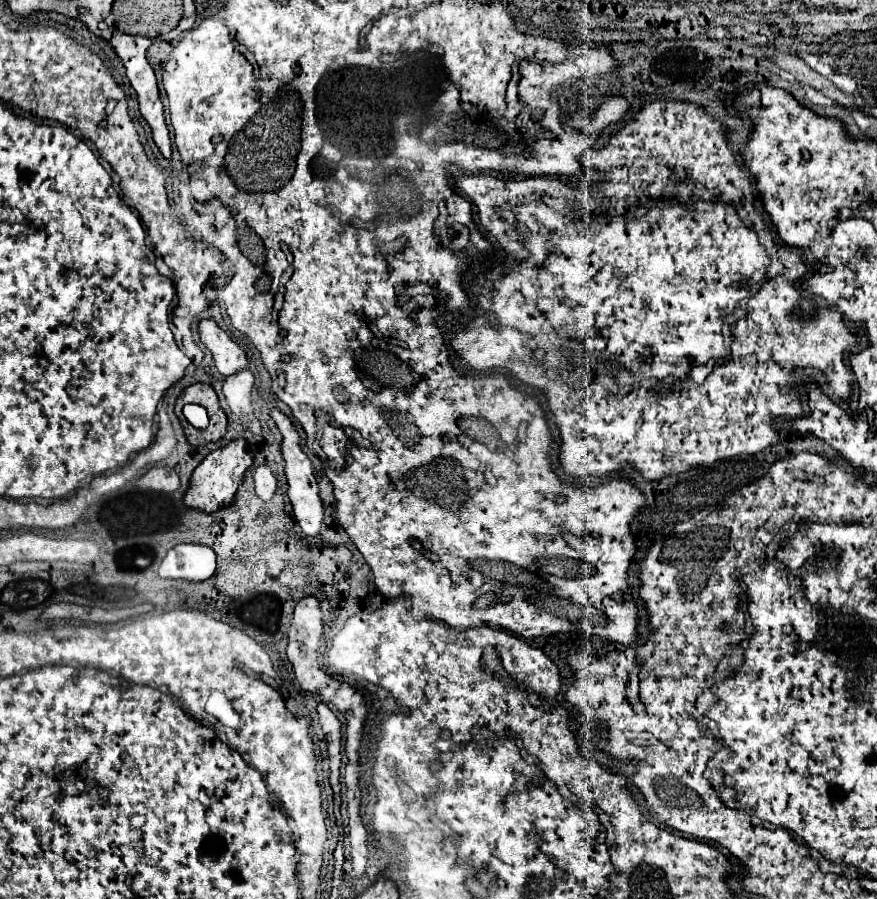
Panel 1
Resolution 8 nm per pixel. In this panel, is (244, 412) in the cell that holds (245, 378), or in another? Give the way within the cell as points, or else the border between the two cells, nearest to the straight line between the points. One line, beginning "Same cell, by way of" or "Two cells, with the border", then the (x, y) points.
Same cell, by way of (239, 395)

